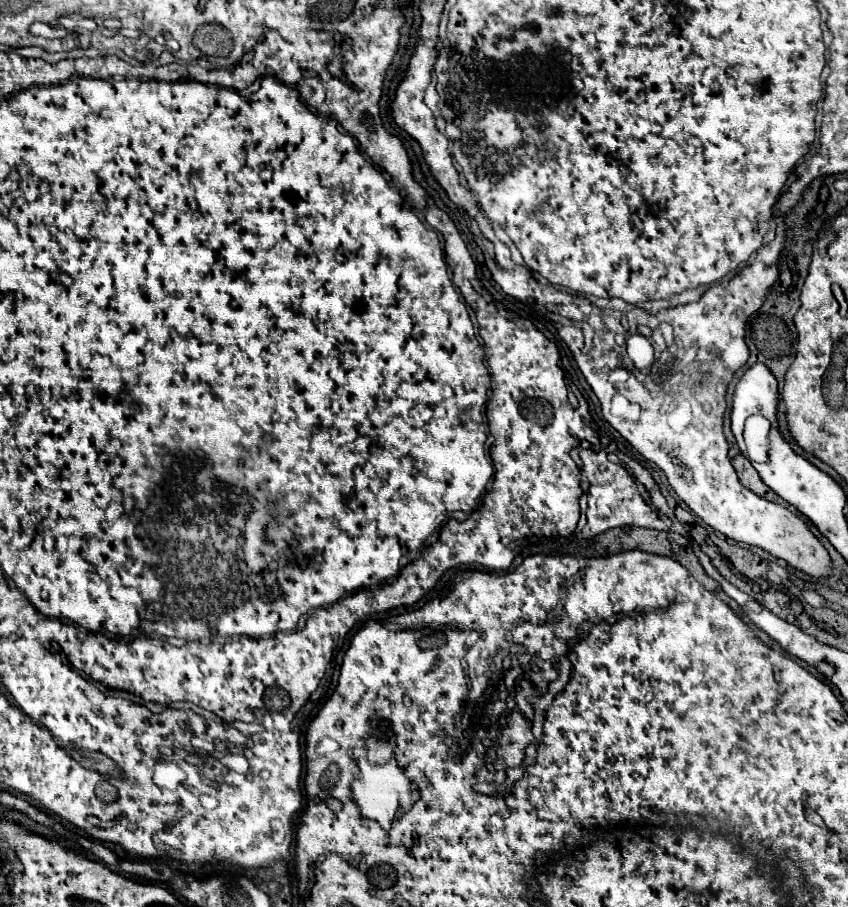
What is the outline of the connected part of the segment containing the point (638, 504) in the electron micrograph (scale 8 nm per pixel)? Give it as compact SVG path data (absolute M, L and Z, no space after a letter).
M583 449L579 453L582 461L582 471L586 471L588 476L588 482L590 482L590 492L588 492L588 510L586 510L586 518L588 522L582 529L581 533L584 538L592 538L600 532L606 532L610 528L616 528L616 526L644 526L644 528L656 528L660 530L660 518L658 518L658 512L650 508L650 504L646 504L646 500L642 498L640 490L638 490L638 484L636 480L640 480L650 498L652 498L652 504L664 514L668 516L670 520L674 520L674 512L666 506L666 500L664 496L660 494L660 488L658 484L654 482L654 478L650 476L650 472L646 468L642 468L642 465L632 459L627 458L626 454L622 453L619 458L621 462L626 463L632 468L632 474L626 472L626 468L622 464L614 464L608 460L606 452L594 452L590 454L589 449Z

